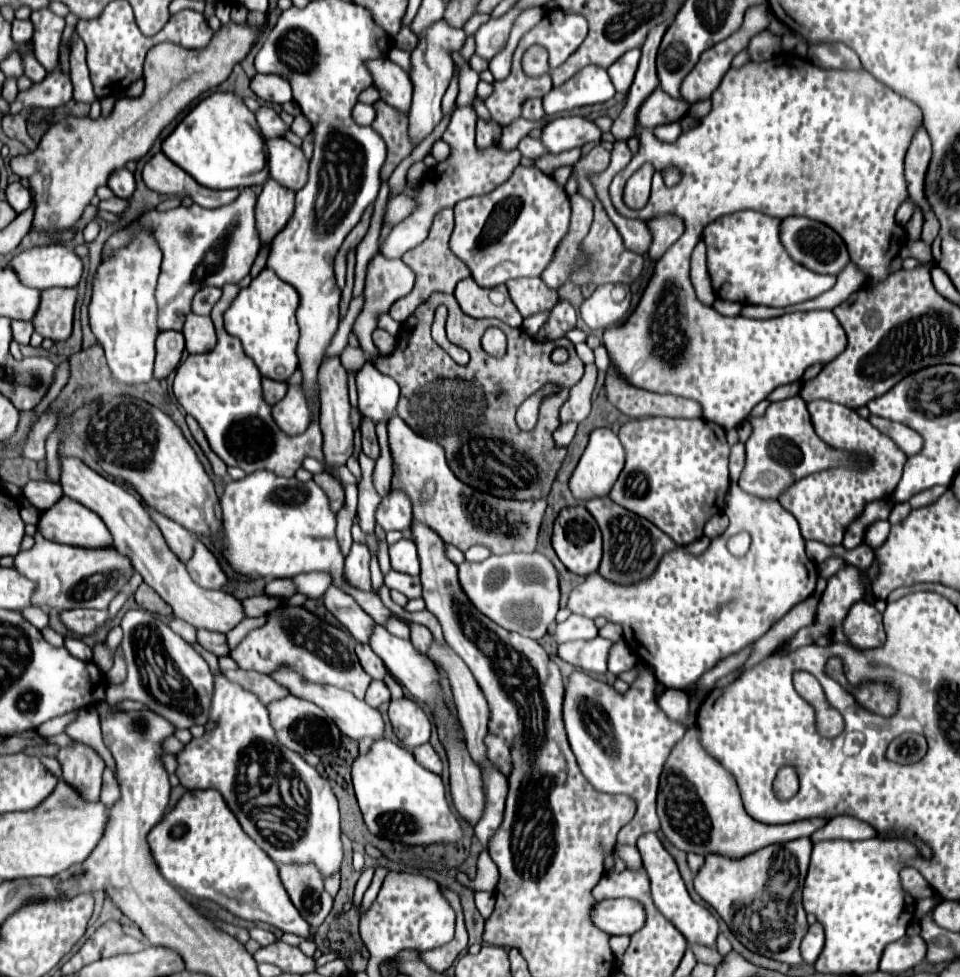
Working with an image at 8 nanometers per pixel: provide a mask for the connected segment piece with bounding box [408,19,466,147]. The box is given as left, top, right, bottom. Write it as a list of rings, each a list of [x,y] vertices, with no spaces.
[[[440,19],[438,23],[434,23],[434,27],[428,27],[418,35],[418,45],[412,51],[410,79],[414,83],[414,99],[412,99],[410,127],[408,127],[408,135],[410,135],[410,141],[414,143],[414,147],[418,147],[442,121],[440,103],[442,103],[442,97],[444,97],[444,93],[450,85],[450,79],[454,75],[452,53],[460,51],[460,47],[464,45],[464,39],[466,39],[464,31],[458,27],[452,27],[444,19]]]

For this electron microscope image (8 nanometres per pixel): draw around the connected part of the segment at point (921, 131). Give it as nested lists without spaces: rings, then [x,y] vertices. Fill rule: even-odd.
[[[920,123],[906,151],[904,175],[906,175],[910,199],[914,199],[922,209],[930,209],[926,207],[926,199],[922,199],[922,179],[926,175],[928,161],[930,161],[930,137],[924,123]]]

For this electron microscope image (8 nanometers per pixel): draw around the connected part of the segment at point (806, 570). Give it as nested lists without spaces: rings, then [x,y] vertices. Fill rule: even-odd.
[[[732,483],[726,493],[724,509],[728,509],[730,525],[720,537],[712,539],[710,547],[702,555],[692,555],[684,547],[676,547],[662,557],[650,577],[630,585],[614,583],[610,579],[604,579],[600,573],[592,573],[584,579],[584,583],[576,585],[568,597],[566,607],[572,613],[590,619],[602,615],[610,623],[620,625],[624,631],[624,641],[654,671],[656,681],[666,689],[690,689],[696,685],[698,679],[722,657],[732,655],[740,647],[752,645],[758,637],[762,637],[780,617],[776,611],[786,609],[788,605],[798,605],[800,601],[808,599],[816,587],[818,567],[808,559],[804,551],[804,537],[800,527],[794,515],[790,515],[776,499],[754,497]]]

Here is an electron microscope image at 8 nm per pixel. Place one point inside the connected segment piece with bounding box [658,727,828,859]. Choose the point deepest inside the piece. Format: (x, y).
(700, 811)

